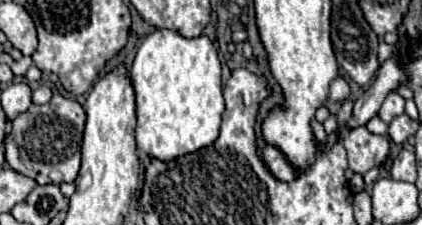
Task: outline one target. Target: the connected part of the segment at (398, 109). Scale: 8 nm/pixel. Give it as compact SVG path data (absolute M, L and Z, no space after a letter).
M391 92L391 94L387 94L385 102L381 104L379 118L381 118L385 124L389 124L395 116L403 114L403 106L405 106L405 100L403 100L397 92Z

